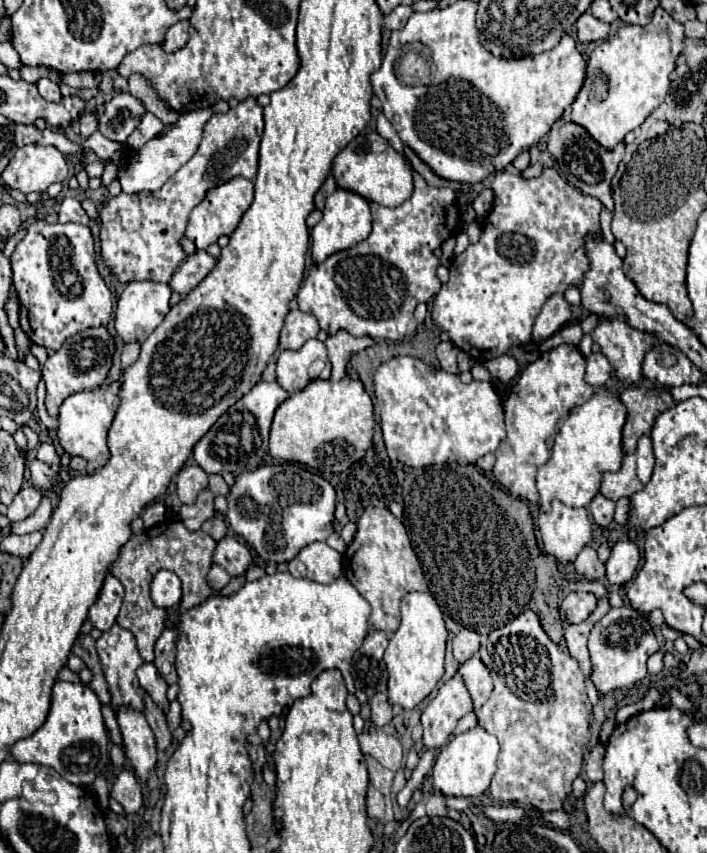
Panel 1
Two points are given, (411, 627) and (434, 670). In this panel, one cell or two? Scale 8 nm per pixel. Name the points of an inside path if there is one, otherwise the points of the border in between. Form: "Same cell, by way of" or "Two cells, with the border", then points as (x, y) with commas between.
Same cell, by way of (437, 644)

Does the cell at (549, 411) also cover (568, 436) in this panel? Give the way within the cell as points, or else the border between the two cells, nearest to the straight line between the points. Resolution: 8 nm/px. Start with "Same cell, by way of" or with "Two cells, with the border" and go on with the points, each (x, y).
Two cells, with the border (535, 480), (538, 468), (543, 466), (552, 455), (561, 419), (566, 417), (571, 412), (571, 409), (588, 402), (594, 395), (595, 389)

